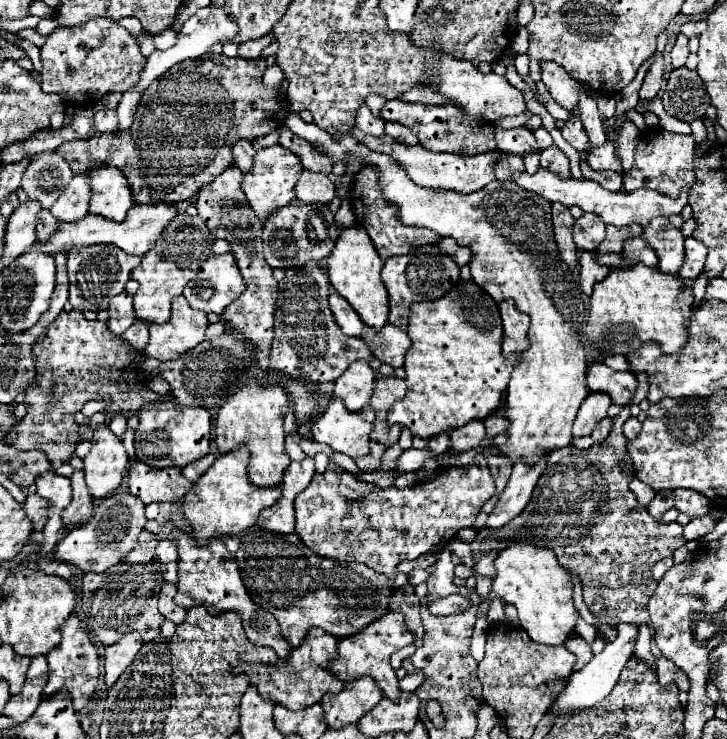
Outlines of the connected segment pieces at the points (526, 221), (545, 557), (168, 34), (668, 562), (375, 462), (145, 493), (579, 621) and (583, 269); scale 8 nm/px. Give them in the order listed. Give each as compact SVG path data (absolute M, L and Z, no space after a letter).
M289 112L283 122L295 136L307 140L315 150L319 150L323 156L331 158L333 162L345 164L345 174L355 176L363 168L373 168L379 176L379 188L389 204L393 204L399 212L399 220L405 226L425 226L439 236L445 234L453 238L459 246L471 248L471 276L473 280L497 302L513 300L515 306L521 312L527 312L531 316L531 328L529 328L529 340L531 348L521 354L521 362L515 366L509 388L507 388L507 408L505 416L511 420L511 426L507 428L509 440L499 450L511 458L515 464L519 458L525 458L529 464L535 464L545 452L551 452L555 448L563 448L571 444L571 426L575 420L575 414L581 406L581 402L587 398L589 388L585 384L585 348L581 344L579 330L581 322L587 318L587 306L583 302L583 294L579 292L579 282L575 276L561 264L561 258L557 256L557 246L553 240L553 228L551 228L551 204L533 194L517 188L513 182L501 182L493 180L485 188L473 192L473 194L457 194L453 190L435 190L435 188L423 188L417 186L405 168L395 162L391 156L369 150L365 144L357 142L353 136L341 136L333 138L329 132L321 130L317 124L305 122L297 112Z
M511 542L505 550L501 550L495 558L497 576L493 578L493 588L487 594L487 600L479 604L477 622L471 636L471 654L479 662L485 655L485 645L489 623L487 613L493 598L501 598L505 604L513 604L519 612L521 628L529 632L533 640L539 644L557 646L563 644L569 634L575 632L575 606L571 600L571 580L569 574L559 566L553 550L535 548L527 542Z
M167 28L167 30L159 32L159 34L155 34L155 36L153 36L155 48L157 48L157 50L167 50L167 48L171 48L175 36L177 36L177 32L173 32L171 28Z
M663 558L663 560L659 560L655 566L653 566L653 580L663 580L663 576L665 576L665 572L669 570L673 566L673 558Z
M379 442L370 443L370 453L367 456L356 458L354 461L357 467L363 472L372 472L379 468L381 458L387 450L387 446L379 444Z
M139 460L129 466L127 484L129 484L129 492L141 498L143 504L183 498L193 486L187 478L183 478L181 468L157 470Z
M577 612L576 618L576 632L585 638L586 642L591 645L595 636L596 636L596 629L594 626L586 623L584 619L581 617L579 612Z
M583 252L579 260L579 278L581 278L581 288L589 296L593 290L595 282L601 282L609 274L609 266L599 264L593 258L593 252Z

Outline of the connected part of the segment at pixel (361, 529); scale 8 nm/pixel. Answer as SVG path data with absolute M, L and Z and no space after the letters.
M477 454L469 466L443 468L429 482L419 482L409 488L391 486L391 490L363 484L347 470L327 468L325 472L317 472L311 484L295 498L295 532L307 548L325 558L363 562L395 578L395 566L401 560L413 560L425 552L439 552L461 528L473 526L481 506L493 494L495 482L483 454Z

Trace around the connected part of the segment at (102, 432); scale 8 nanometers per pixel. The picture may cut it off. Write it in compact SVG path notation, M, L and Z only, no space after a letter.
M99 424L93 432L91 452L85 456L85 482L91 496L105 498L121 484L129 456L121 438L117 438L107 424Z

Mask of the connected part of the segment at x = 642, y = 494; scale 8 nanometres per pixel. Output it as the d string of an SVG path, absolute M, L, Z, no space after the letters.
M633 476L633 478L631 478L629 488L631 488L631 492L637 496L639 504L643 504L643 506L647 506L647 504L653 500L653 496L655 496L655 492L653 492L647 484L643 484L637 476Z

